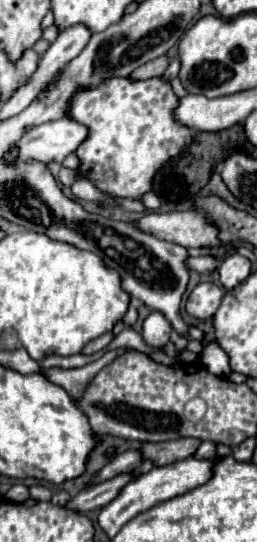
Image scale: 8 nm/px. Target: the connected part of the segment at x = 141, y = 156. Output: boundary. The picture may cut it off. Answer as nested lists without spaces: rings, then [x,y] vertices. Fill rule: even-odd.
[[[115,76],[95,88],[85,88],[85,100],[69,100],[67,118],[89,130],[89,136],[75,152],[81,162],[81,176],[91,178],[109,196],[111,204],[117,198],[141,200],[153,190],[157,170],[195,140],[195,132],[175,118],[177,104],[179,98],[173,94],[171,82],[163,76],[149,80]],[[109,174],[111,180],[105,180]]]

